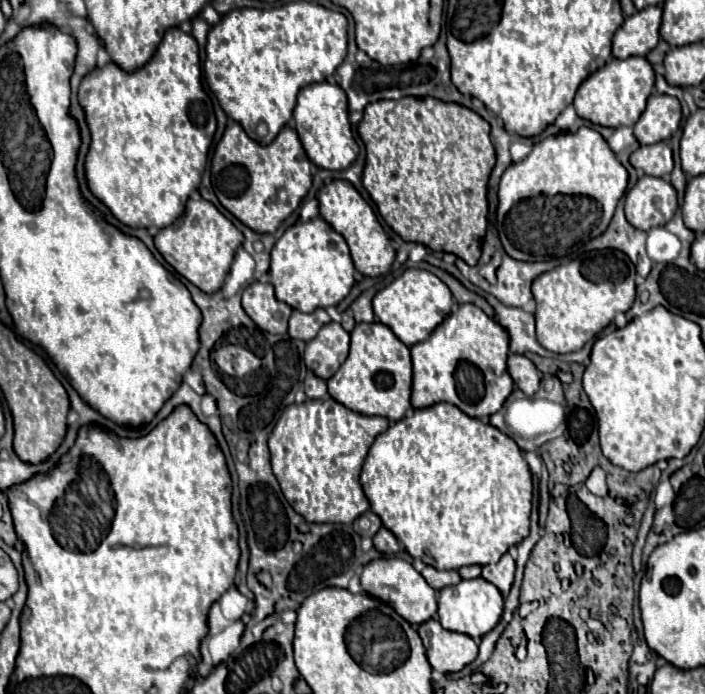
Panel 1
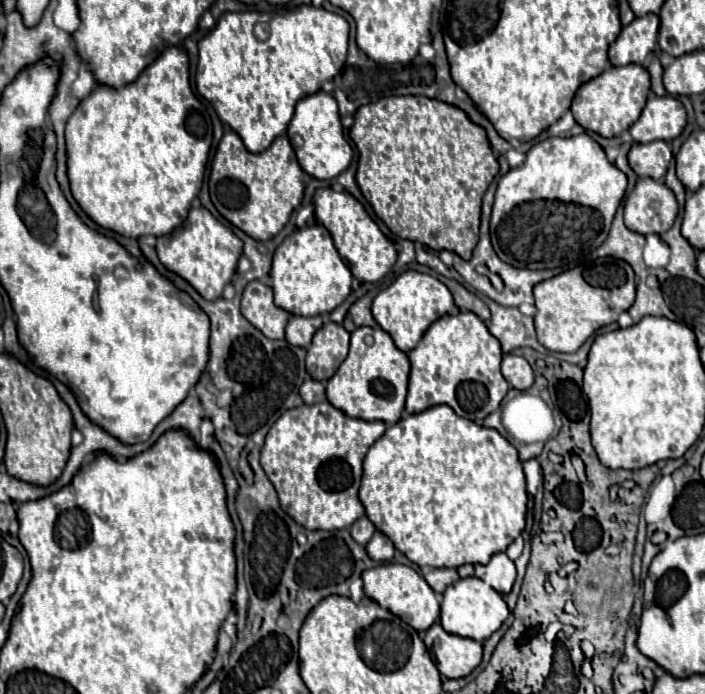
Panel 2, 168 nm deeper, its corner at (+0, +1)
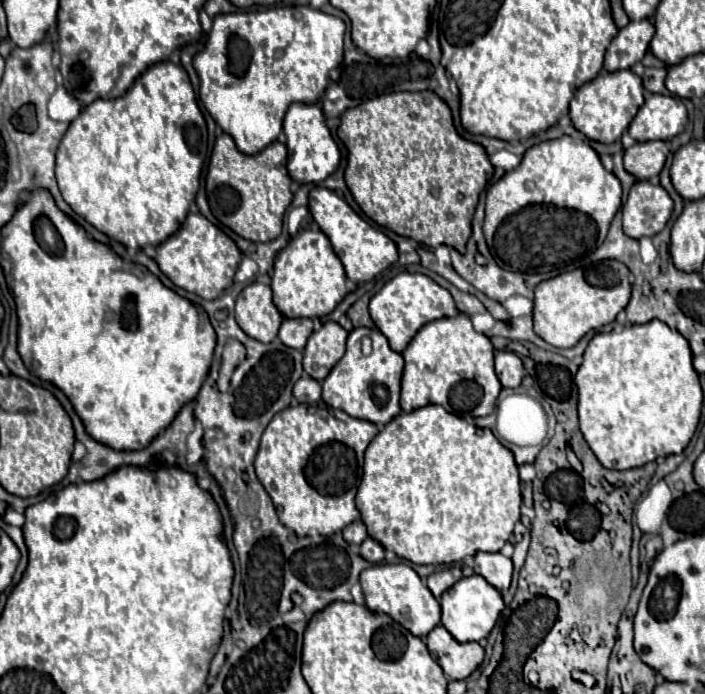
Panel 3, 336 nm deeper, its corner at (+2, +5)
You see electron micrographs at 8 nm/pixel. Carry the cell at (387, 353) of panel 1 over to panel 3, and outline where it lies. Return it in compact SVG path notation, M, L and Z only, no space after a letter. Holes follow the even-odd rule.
M354 328L348 334L348 346L346 346L346 354L342 356L342 360L332 368L332 372L326 376L326 380L322 382L322 400L338 410L344 410L348 416L352 418L360 418L360 420L368 420L372 424L376 424L378 428L382 428L384 424L388 424L396 414L400 414L400 378L402 378L402 368L404 368L404 360L398 352L394 352L388 346L386 336L376 330L376 328ZM368 336L372 340L372 354L364 356L360 350L360 342L362 338Z

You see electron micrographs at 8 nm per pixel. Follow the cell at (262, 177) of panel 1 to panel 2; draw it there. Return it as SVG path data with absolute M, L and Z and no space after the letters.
M228 130L224 134L224 138L220 140L220 146L218 146L216 154L214 154L208 186L210 186L210 198L212 198L214 206L216 206L216 210L226 220L230 220L234 226L244 230L254 240L266 242L266 240L274 238L284 228L284 224L288 222L292 210L300 204L300 200L304 196L304 182L302 182L302 178L304 178L304 170L298 164L296 152L294 152L288 136L278 136L270 144L268 150L254 154L254 152L246 150L244 142L240 140L240 136L234 130Z

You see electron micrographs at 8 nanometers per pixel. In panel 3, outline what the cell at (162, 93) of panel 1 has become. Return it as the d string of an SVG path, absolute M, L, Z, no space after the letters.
M172 62L154 64L134 82L126 96L96 100L80 110L56 154L58 188L72 210L108 238L134 250L148 244L158 246L178 230L196 198L206 160L206 138L206 122L186 70Z

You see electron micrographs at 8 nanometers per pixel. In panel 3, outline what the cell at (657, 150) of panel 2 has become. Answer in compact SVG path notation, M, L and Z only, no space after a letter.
M650 140L650 142L636 142L632 148L624 154L624 168L632 176L640 180L648 180L652 176L658 176L668 156L668 146L662 140Z

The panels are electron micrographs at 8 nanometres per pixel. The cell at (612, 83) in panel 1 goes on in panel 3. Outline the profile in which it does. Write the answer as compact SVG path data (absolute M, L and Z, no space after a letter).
M630 70L602 72L592 82L576 90L570 102L570 118L574 128L580 130L588 140L612 144L630 126L632 118L636 116L642 104L644 104L644 86L636 74L632 74Z

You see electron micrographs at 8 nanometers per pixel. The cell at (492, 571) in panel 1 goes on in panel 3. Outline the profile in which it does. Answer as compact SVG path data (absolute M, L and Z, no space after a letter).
M478 552L474 556L474 572L484 576L496 590L504 592L510 586L512 578L512 560L502 556L500 552Z

